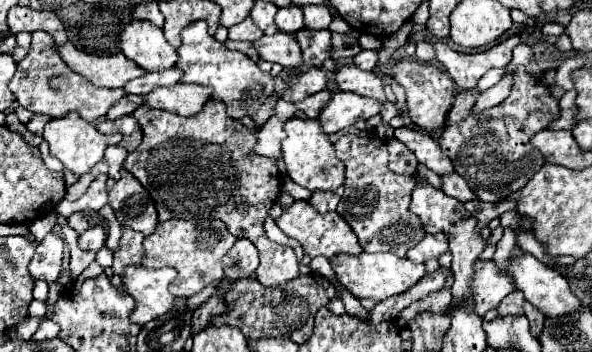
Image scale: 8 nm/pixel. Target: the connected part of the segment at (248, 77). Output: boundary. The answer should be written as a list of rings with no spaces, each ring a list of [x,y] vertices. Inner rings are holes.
[[[195,21],[189,23],[181,31],[181,47],[177,49],[177,67],[185,73],[183,83],[197,83],[197,85],[209,85],[215,89],[215,99],[223,101],[229,113],[245,113],[253,115],[267,95],[273,91],[273,77],[269,73],[263,73],[245,53],[231,51],[223,43],[219,43],[215,37],[207,33],[207,23]]]

